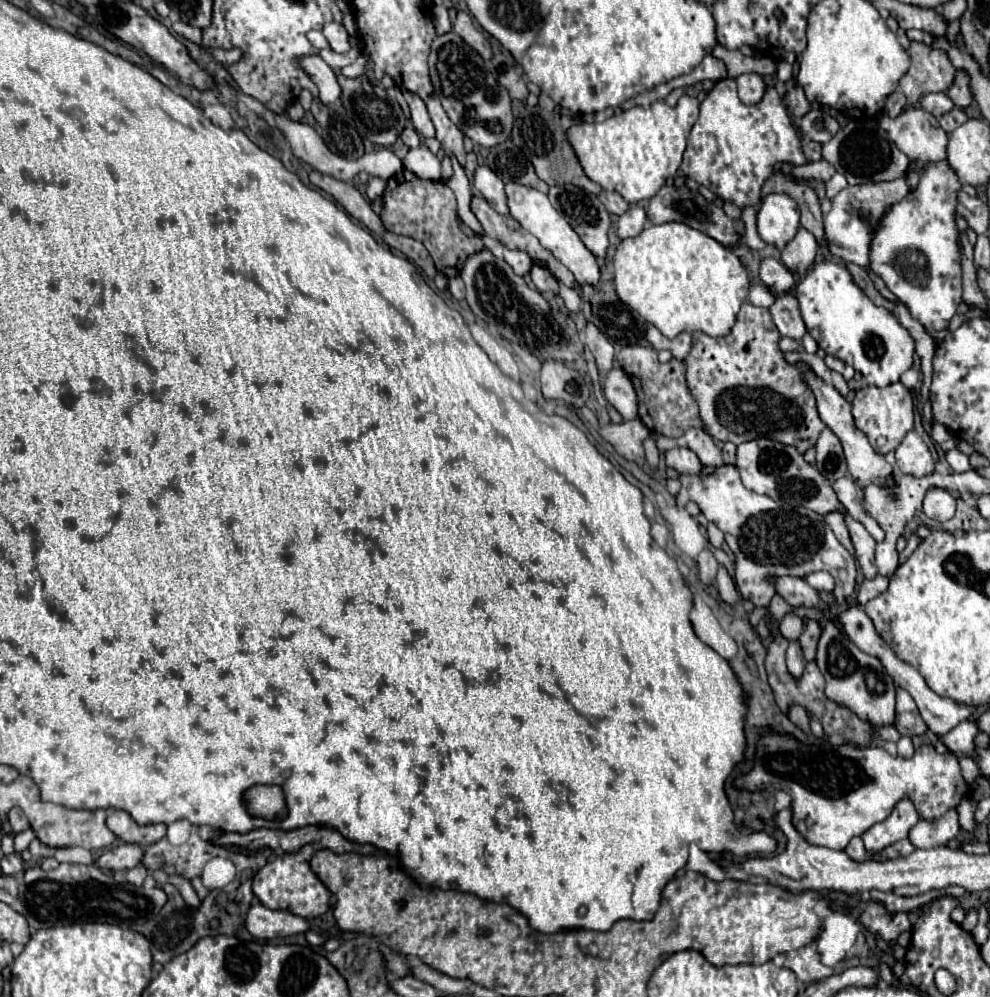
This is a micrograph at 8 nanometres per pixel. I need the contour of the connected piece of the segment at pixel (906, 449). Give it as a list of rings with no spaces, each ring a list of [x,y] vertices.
[[[911,430],[903,438],[903,442],[897,446],[895,458],[897,458],[897,466],[903,474],[921,478],[935,470],[935,460],[931,456],[927,444],[921,440],[921,436],[915,430]]]

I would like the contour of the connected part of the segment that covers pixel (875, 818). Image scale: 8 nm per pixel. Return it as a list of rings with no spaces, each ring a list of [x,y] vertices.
[[[763,730],[757,742],[755,766],[747,776],[735,780],[737,788],[745,790],[763,790],[773,786],[777,790],[785,790],[793,796],[793,824],[801,832],[801,836],[815,846],[825,846],[833,850],[845,850],[851,838],[861,836],[873,824],[883,822],[895,804],[903,798],[911,800],[919,812],[919,816],[927,822],[939,820],[949,808],[957,808],[963,798],[971,794],[971,786],[965,782],[961,774],[961,766],[953,754],[939,754],[931,744],[923,744],[915,748],[911,758],[891,756],[883,748],[855,748],[851,744],[831,746],[825,740],[811,740],[811,744],[801,744],[789,734],[775,734],[773,730]]]

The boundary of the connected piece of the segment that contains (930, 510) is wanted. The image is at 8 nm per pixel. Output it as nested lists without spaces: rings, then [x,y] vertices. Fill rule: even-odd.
[[[933,488],[923,500],[923,512],[937,522],[945,522],[955,516],[955,498],[947,490]]]

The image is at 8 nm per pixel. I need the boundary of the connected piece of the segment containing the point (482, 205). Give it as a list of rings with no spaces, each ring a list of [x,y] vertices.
[[[473,196],[471,210],[483,224],[487,236],[499,240],[503,246],[507,246],[511,250],[525,250],[533,258],[533,262],[549,268],[555,278],[563,280],[571,288],[579,286],[575,282],[571,270],[567,270],[549,250],[545,250],[533,234],[529,234],[525,228],[521,228],[521,224],[517,220],[499,216],[481,196]]]

